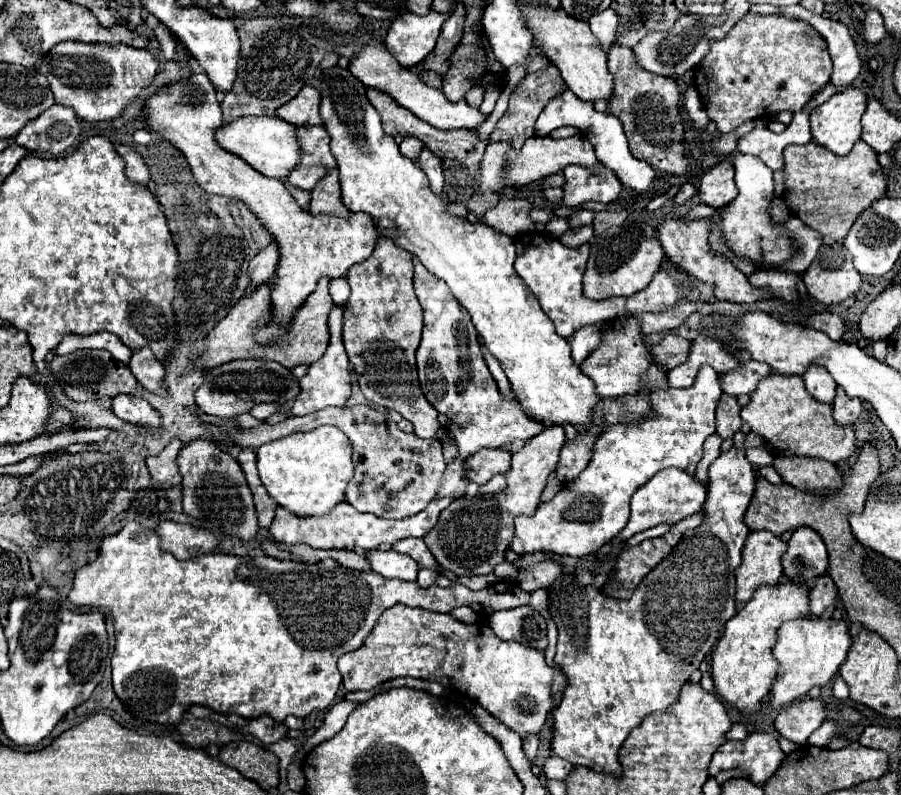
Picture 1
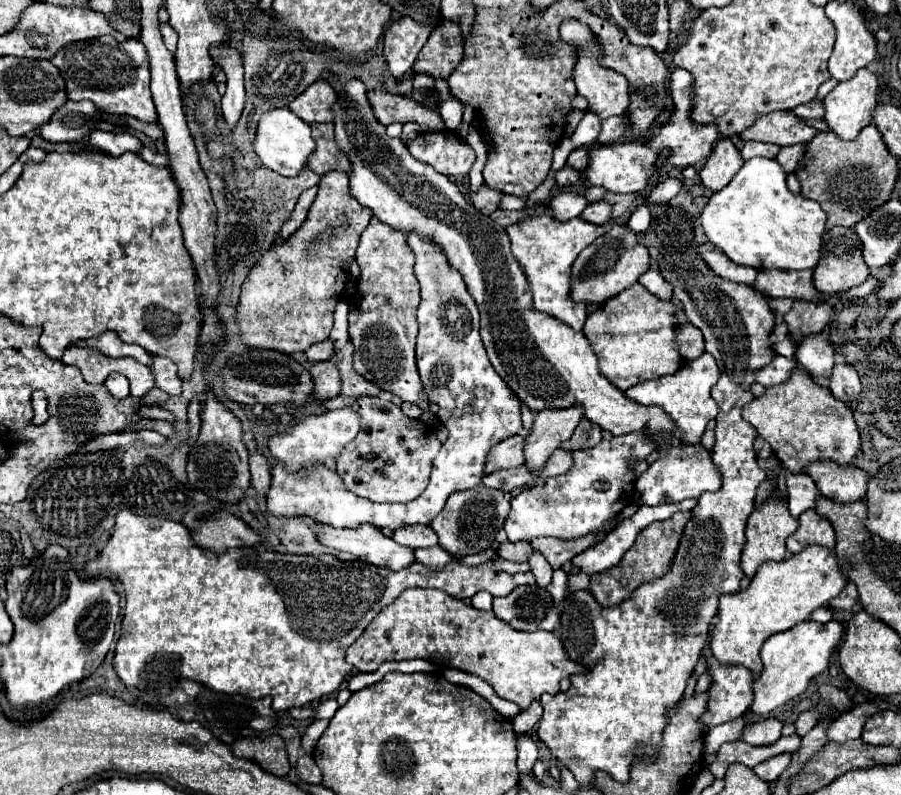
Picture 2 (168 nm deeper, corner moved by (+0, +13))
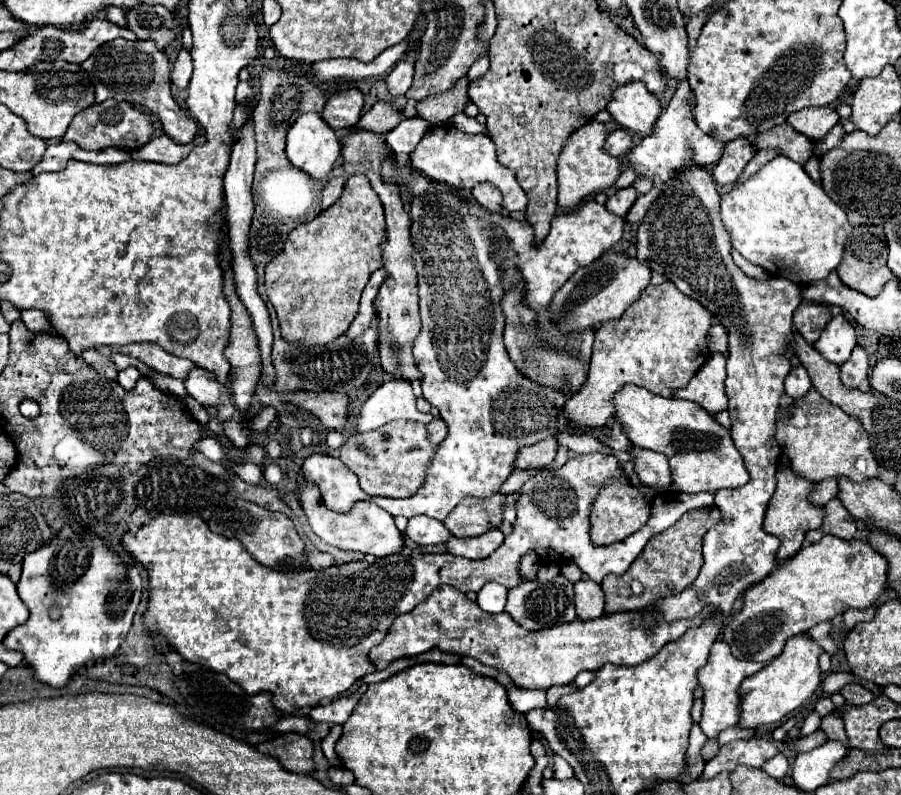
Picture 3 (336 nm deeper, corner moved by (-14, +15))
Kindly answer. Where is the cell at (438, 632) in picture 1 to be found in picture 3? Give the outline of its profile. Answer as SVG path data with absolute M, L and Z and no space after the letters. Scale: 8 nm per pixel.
M440 585L434 593L418 603L410 613L394 619L382 643L370 651L374 669L382 671L392 661L402 657L416 657L430 649L444 653L468 655L480 663L500 669L510 675L520 689L544 689L554 685L570 685L580 671L596 671L604 663L636 665L654 657L668 641L674 641L686 633L686 629L700 625L704 615L696 619L682 619L674 623L660 623L652 633L646 633L640 625L642 613L614 613L590 621L562 623L542 631L522 629L506 611L492 615L470 601L462 591L452 585Z

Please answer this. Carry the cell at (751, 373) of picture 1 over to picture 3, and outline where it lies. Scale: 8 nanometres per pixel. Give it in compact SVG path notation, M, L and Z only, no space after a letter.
M802 365L794 367L794 369L786 375L786 379L784 379L784 387L786 387L786 393L788 393L790 397L794 397L794 399L804 397L804 395L808 393L808 389L812 387L812 381L810 381L810 377L808 377L808 371L806 371Z

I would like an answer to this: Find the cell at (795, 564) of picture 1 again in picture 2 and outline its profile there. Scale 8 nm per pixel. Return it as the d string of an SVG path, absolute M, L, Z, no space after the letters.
M808 509L806 513L802 513L798 517L798 521L800 521L798 531L792 533L788 537L788 543L786 543L786 547L792 553L798 553L808 545L822 545L822 547L828 547L828 549L834 547L834 543L836 543L834 527L830 525L828 519L818 515L816 509Z

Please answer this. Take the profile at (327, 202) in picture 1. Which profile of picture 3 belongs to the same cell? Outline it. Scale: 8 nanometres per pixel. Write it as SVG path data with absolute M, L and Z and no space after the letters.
M352 175L348 177L340 199L332 207L324 209L314 221L296 227L288 235L284 249L264 269L264 287L278 315L284 341L328 345L344 335L358 313L360 293L368 283L370 273L380 269L380 243L384 239L384 229L384 207L380 197L370 187L368 177Z

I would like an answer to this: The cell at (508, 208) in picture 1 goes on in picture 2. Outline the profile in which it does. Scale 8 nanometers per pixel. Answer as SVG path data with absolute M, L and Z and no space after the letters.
M480 185L476 191L468 191L470 203L482 211L484 215L490 215L492 211L498 209L498 201L500 201L500 191L494 191L486 185Z

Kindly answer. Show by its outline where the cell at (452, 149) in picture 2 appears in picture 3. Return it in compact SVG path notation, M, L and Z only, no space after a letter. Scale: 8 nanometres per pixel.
M450 123L434 125L426 131L422 141L410 153L410 161L416 169L422 169L428 177L454 185L464 193L468 193L480 181L494 183L502 191L504 209L508 209L508 211L524 211L528 205L528 197L526 197L524 189L516 183L514 173L510 169L506 169L502 163L498 163L494 143L488 135L468 135Z

